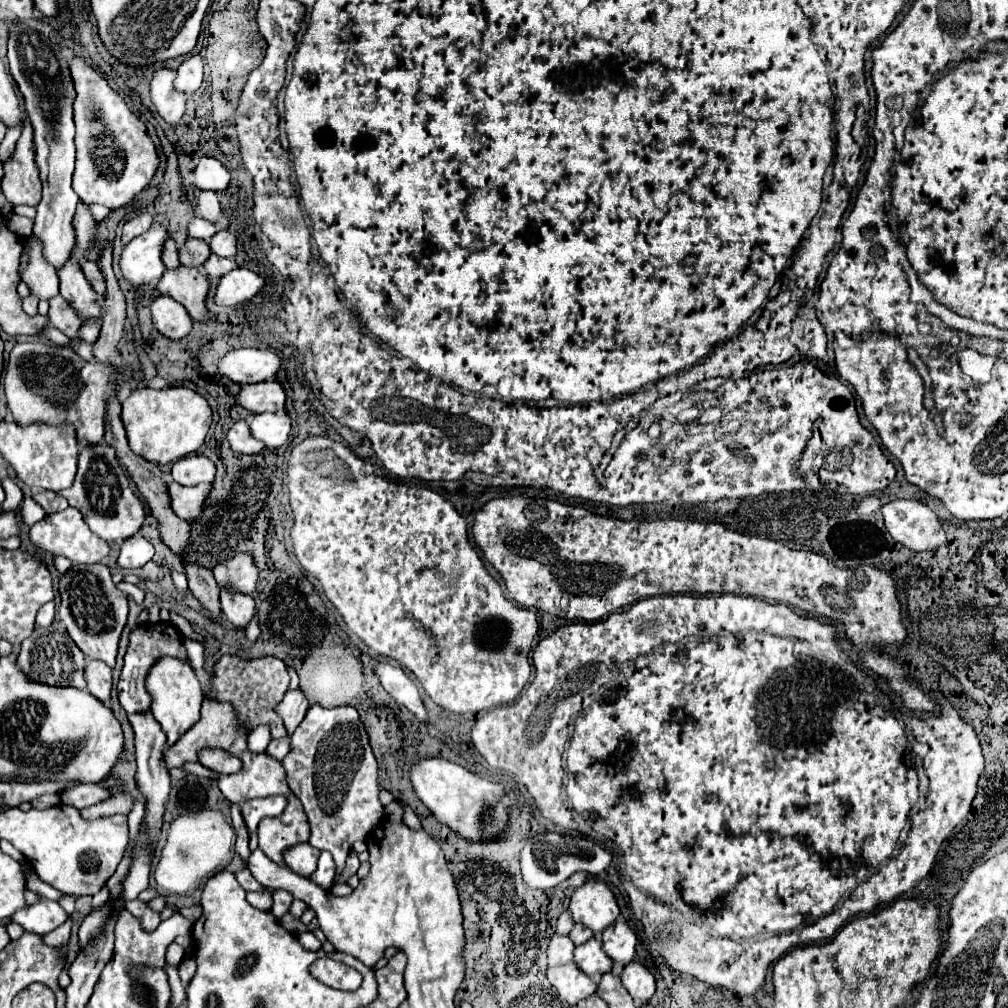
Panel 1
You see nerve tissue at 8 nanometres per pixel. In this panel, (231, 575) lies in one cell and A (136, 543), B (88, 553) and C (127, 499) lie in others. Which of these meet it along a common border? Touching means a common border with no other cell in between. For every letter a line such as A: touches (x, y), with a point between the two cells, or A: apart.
A: apart
B: apart
C: apart

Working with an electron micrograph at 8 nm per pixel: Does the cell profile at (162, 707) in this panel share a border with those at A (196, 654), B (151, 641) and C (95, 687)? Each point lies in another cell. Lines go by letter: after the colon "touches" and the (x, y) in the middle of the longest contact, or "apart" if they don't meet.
A: touches (191, 666)
B: touches (152, 667)
C: apart

